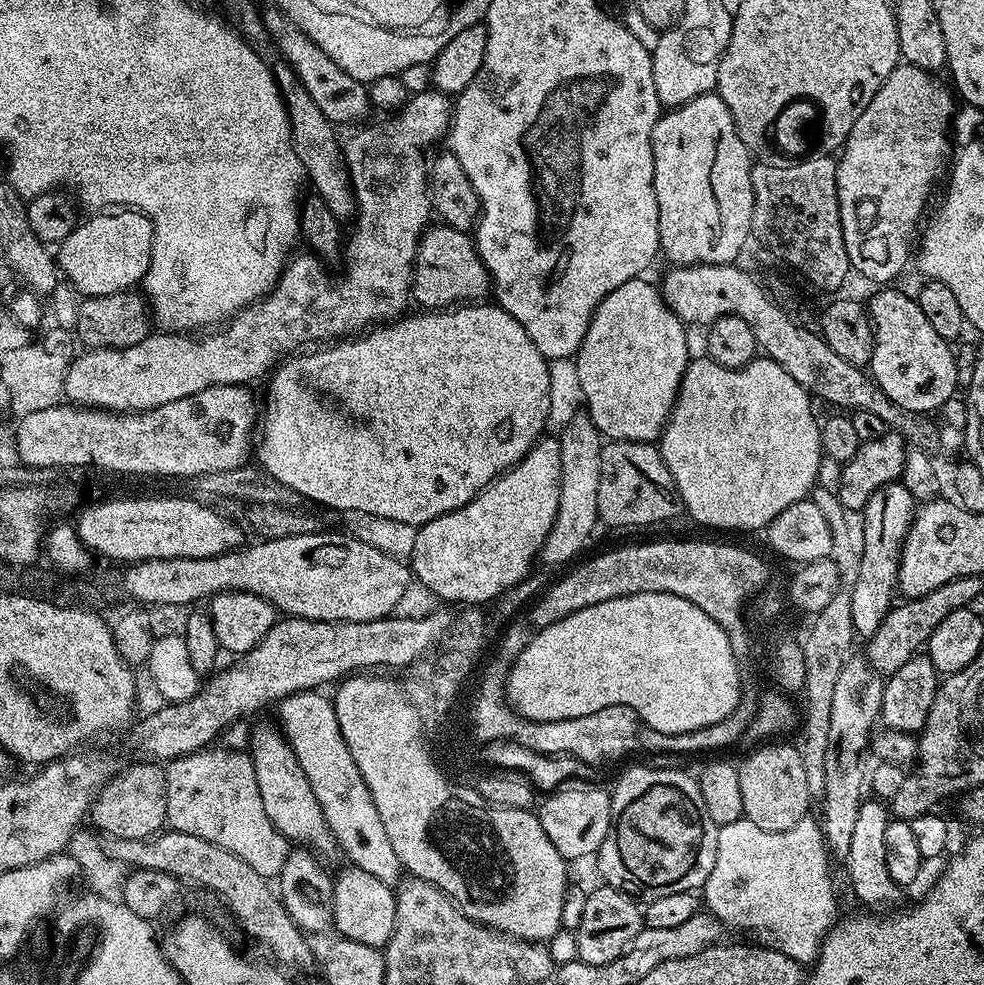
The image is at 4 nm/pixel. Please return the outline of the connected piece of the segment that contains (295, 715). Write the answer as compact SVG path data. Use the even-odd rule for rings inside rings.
M319 691L295 692L279 701L280 720L279 727L288 739L289 746L298 758L298 766L306 774L310 782L310 790L314 790L314 798L318 798L318 806L322 806L322 814L326 818L328 828L334 834L339 851L344 851L344 856L349 865L358 870L366 870L366 874L374 874L374 878L387 884L395 885L401 879L402 869L398 854L394 854L394 846L390 846L390 838L386 838L386 826L382 826L382 818L378 818L378 806L374 806L374 798L354 762L350 758L350 750L346 746L346 738L342 738L342 730L338 726L336 711L331 699Z

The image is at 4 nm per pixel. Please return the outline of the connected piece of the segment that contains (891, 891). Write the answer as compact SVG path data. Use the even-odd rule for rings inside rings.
M875 798L865 799L854 821L854 835L850 837L850 854L846 861L848 880L852 883L853 894L862 903L869 904L872 907L869 909L872 910L884 910L901 903L899 900L902 888L894 882L886 858L886 826L889 819L889 809L881 801Z

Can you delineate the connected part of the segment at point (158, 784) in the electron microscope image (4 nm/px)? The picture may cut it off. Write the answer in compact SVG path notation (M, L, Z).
M139 762L121 767L117 776L113 776L92 803L90 820L93 820L104 836L146 840L157 835L165 827L166 786L165 769L156 762Z

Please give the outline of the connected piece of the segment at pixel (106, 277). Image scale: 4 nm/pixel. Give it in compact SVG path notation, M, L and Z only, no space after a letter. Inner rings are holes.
M108 210L92 215L96 216L90 217L85 224L84 221L77 223L76 229L58 246L58 268L63 279L65 276L84 298L135 289L151 266L152 224L137 210Z

